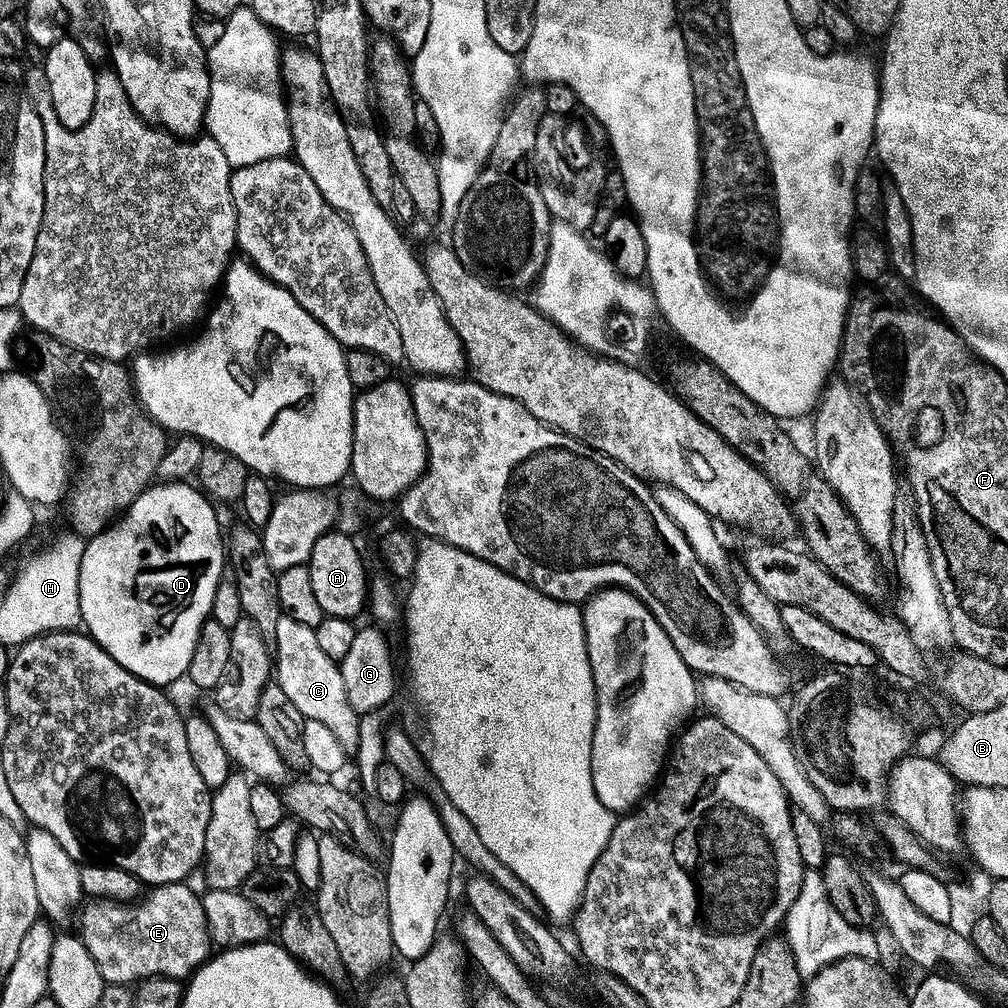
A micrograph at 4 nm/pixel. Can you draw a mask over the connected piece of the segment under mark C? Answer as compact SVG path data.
M285 616L278 624L276 682L305 720L322 722L333 731L344 750L350 754L357 753L362 718L350 706L341 667L324 653L315 629Z

